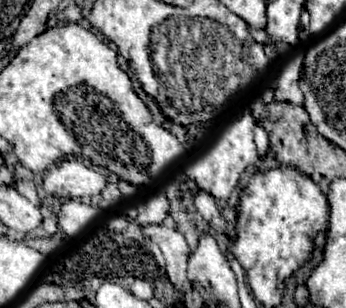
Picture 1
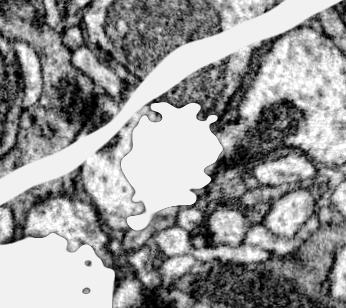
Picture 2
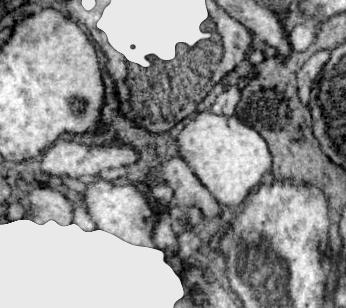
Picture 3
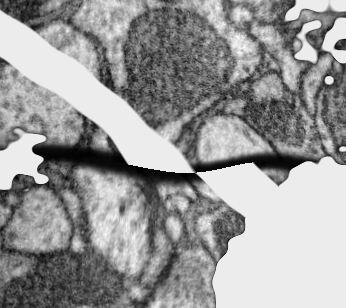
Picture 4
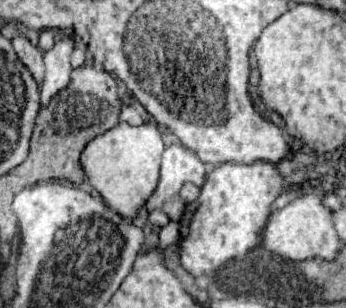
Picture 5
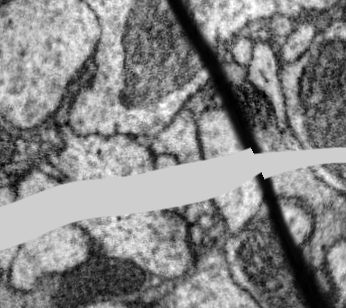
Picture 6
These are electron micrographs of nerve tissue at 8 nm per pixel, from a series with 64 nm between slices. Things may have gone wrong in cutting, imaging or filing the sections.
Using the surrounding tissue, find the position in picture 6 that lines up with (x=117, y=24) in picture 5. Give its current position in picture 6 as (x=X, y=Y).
(x=204, y=12)

